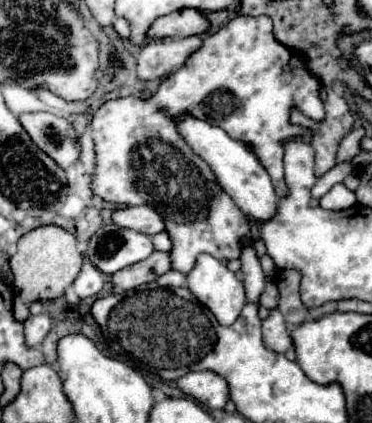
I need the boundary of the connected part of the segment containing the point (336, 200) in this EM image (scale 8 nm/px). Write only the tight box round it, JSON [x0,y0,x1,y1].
[321,185,355,211]

